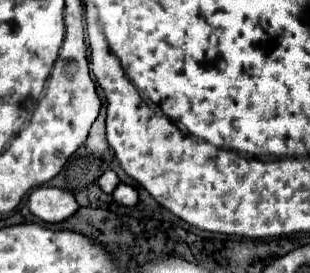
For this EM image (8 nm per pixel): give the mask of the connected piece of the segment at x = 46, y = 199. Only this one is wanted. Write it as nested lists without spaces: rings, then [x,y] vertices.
[[[40,186],[36,188],[28,198],[28,208],[34,216],[38,216],[42,222],[54,224],[70,218],[80,208],[74,194],[62,188],[50,188]]]

